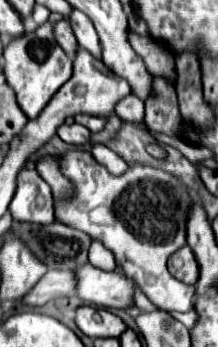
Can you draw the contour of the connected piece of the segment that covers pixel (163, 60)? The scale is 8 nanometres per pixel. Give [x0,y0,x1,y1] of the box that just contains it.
[128,32,176,84]

